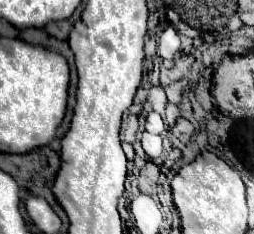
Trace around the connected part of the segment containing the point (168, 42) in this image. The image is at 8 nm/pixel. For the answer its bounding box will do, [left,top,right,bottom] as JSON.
[158,28,180,60]

